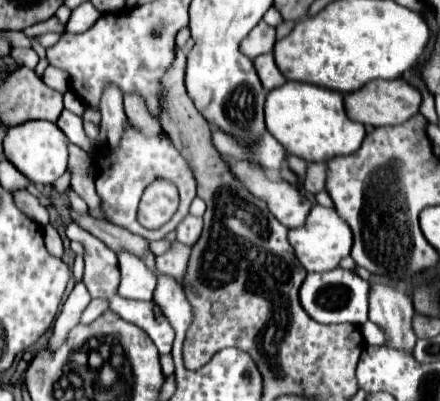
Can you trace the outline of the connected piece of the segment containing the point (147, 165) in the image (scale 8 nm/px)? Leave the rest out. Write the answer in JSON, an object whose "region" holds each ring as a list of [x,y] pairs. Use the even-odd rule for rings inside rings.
{"region":[[[126,120],[124,134],[122,134],[116,148],[96,146],[96,150],[94,150],[94,168],[96,168],[94,184],[96,184],[96,192],[100,196],[100,202],[102,202],[102,214],[112,224],[118,224],[126,230],[132,230],[132,234],[138,234],[146,240],[162,240],[170,230],[174,230],[182,222],[182,218],[188,214],[190,202],[196,196],[194,174],[192,174],[188,162],[182,158],[182,154],[170,142],[170,138],[164,132],[160,132],[156,136],[146,136],[138,128],[134,128],[130,124],[130,120]],[[156,180],[168,180],[168,182],[178,186],[180,206],[178,206],[176,214],[172,216],[172,220],[168,224],[164,224],[160,230],[146,230],[138,224],[136,210],[138,210],[138,202],[142,198],[144,188],[148,188]]]}

